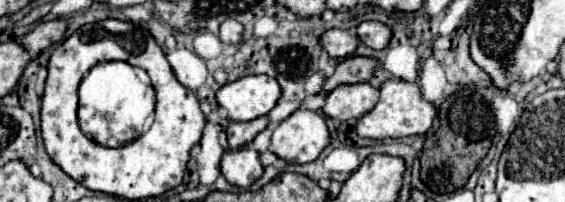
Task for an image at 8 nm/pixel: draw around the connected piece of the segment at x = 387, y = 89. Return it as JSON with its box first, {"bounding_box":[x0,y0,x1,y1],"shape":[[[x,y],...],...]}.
{"bounding_box":[357,79,437,139],"shape":[[[389,79],[381,85],[379,103],[373,111],[365,113],[357,119],[357,135],[367,139],[389,139],[389,137],[407,137],[407,135],[423,135],[431,129],[437,111],[431,103],[421,97],[421,89],[417,83],[407,83],[401,79]]]}

